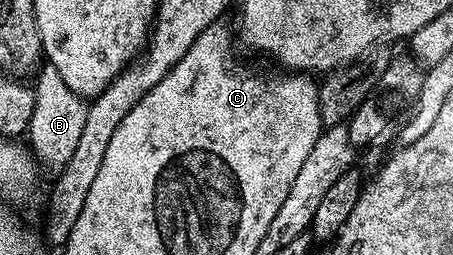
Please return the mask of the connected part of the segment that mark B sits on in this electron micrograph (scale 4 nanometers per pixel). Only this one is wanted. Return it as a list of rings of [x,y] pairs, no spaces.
[[[45,63],[37,71],[33,90],[35,92],[34,113],[27,128],[28,140],[35,157],[44,165],[48,164],[53,170],[64,167],[74,156],[75,147],[82,137],[88,111],[85,99],[80,98],[74,90],[66,85],[53,65]]]

